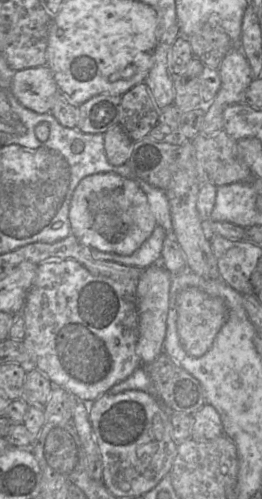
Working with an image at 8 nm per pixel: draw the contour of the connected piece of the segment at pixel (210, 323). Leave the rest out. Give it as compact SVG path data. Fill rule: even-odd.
M189 287L176 298L177 331L183 349L193 357L203 356L227 320L227 308L222 299Z

